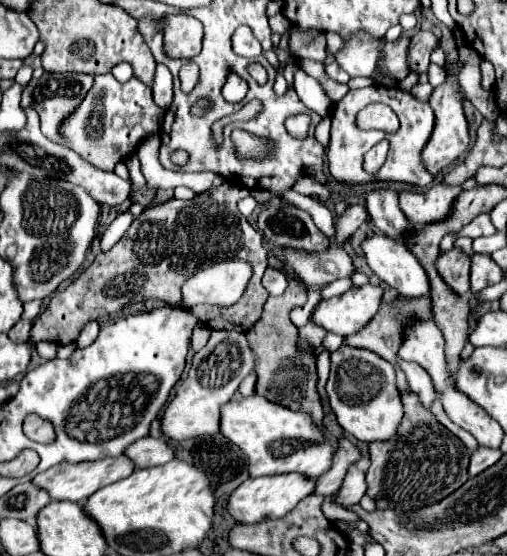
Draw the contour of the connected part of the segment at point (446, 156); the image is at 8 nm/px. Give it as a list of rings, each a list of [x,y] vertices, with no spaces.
[[[459,63],[455,65],[455,71],[449,73],[447,83],[443,83],[443,87],[437,87],[435,93],[431,95],[431,101],[429,101],[433,113],[435,113],[435,129],[433,129],[431,139],[427,141],[427,145],[425,145],[423,151],[421,151],[421,159],[423,159],[425,169],[427,169],[431,175],[437,175],[443,167],[447,167],[453,159],[457,159],[457,157],[467,149],[467,145],[469,145],[467,121],[465,121],[463,107],[461,107],[461,99],[459,99],[457,85],[455,85],[457,73],[459,73]]]

